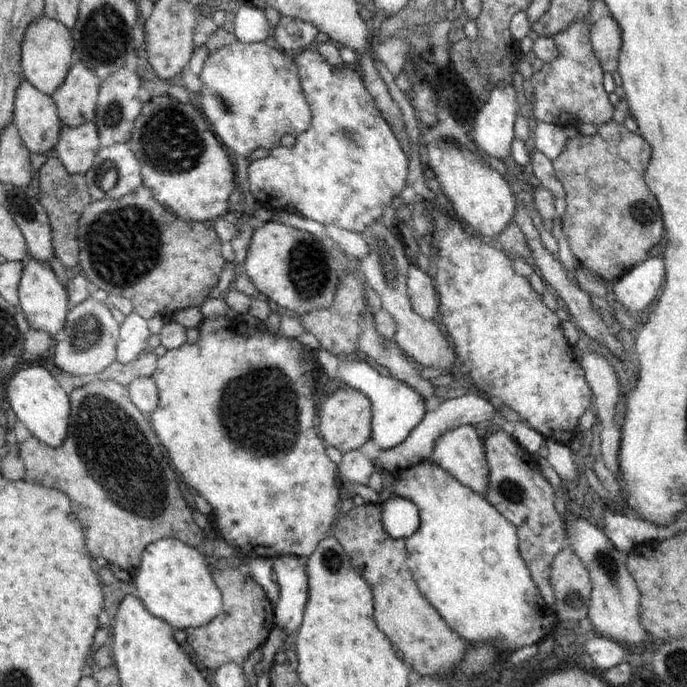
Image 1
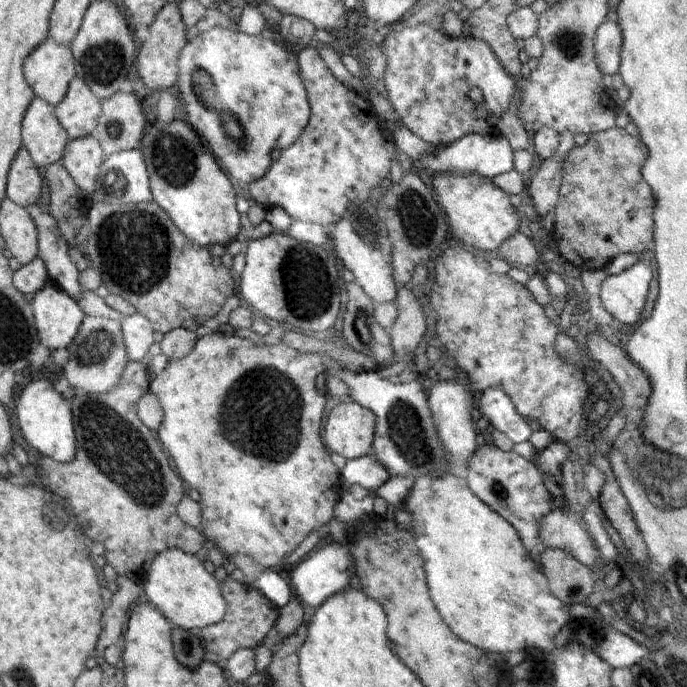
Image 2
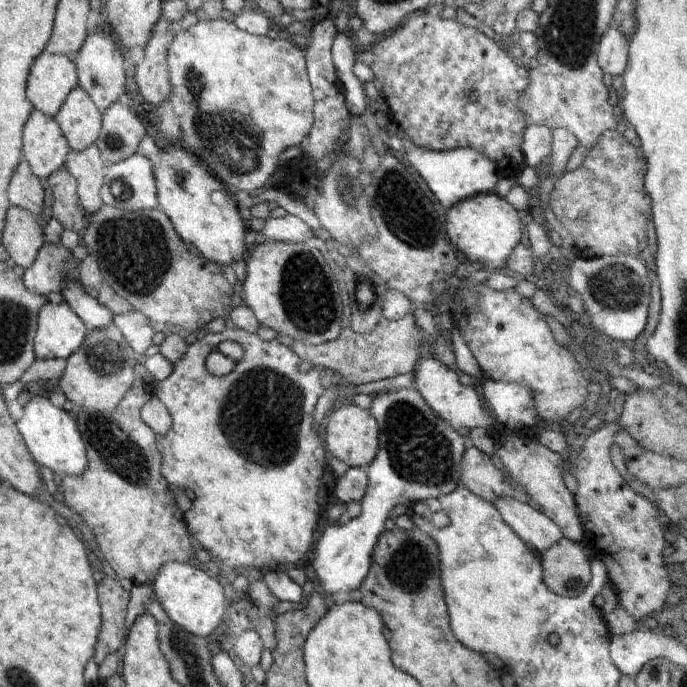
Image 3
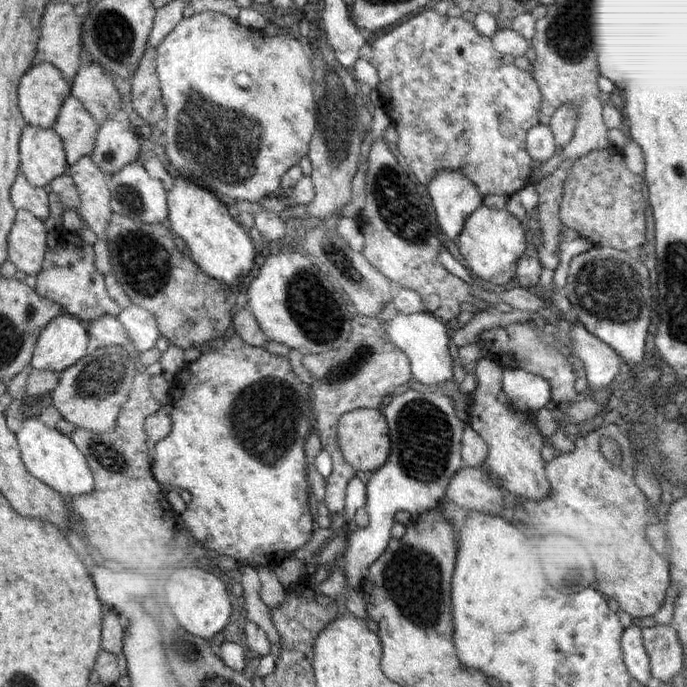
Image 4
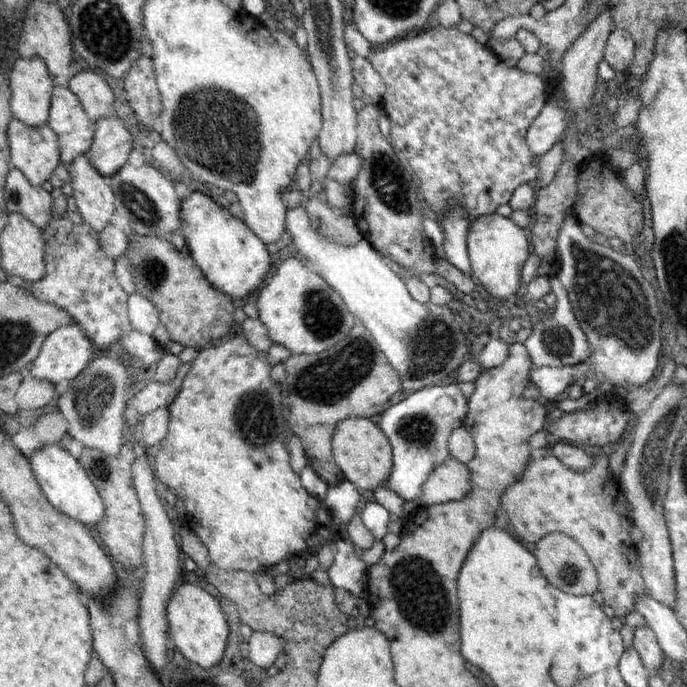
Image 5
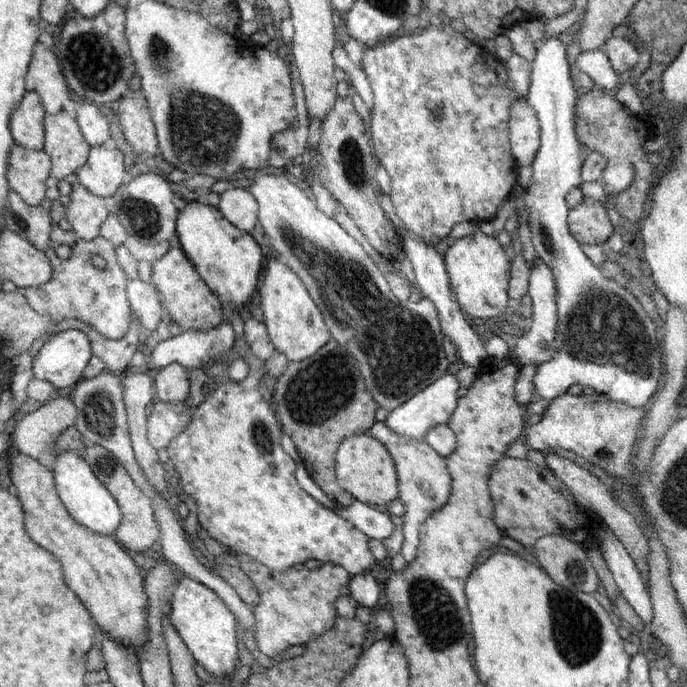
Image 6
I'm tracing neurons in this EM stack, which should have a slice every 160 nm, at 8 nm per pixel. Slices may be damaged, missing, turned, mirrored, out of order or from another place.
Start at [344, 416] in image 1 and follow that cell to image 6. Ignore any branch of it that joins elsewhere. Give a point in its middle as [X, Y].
[365, 468]

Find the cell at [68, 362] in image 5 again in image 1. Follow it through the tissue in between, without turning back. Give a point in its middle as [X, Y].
[43, 299]

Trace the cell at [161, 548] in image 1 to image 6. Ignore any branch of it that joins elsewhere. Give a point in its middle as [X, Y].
[203, 620]

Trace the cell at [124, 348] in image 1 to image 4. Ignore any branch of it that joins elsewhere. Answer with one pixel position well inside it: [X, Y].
[141, 326]

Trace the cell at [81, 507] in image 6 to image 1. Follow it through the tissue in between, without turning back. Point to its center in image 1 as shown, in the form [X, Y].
[35, 396]

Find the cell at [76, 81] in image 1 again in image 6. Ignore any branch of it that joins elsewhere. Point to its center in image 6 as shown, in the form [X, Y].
[65, 146]

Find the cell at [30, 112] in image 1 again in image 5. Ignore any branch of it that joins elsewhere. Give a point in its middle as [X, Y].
[36, 151]

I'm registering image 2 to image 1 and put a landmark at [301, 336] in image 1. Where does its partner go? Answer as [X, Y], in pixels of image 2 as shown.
[299, 341]

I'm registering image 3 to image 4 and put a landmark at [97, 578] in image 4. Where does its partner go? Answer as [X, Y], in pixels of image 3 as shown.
[96, 578]

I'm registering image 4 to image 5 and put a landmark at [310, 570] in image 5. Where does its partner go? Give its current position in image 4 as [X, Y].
[313, 563]

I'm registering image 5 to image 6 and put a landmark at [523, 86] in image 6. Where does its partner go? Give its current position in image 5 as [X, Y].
[527, 87]

